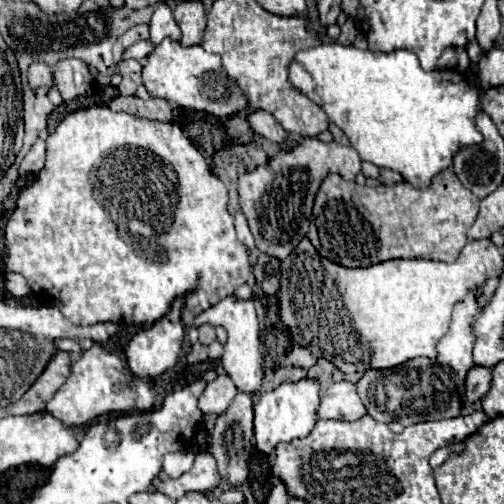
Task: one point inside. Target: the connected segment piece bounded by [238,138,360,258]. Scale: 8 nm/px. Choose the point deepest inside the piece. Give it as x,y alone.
274,198

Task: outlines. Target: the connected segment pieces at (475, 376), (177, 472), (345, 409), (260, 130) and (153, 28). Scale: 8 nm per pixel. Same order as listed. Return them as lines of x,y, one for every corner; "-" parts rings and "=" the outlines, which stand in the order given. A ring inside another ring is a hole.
474,366
466,376
466,404
474,404
486,396
492,382
492,368
=
176,452
176,454
168,454
164,458
164,472
172,478
182,476
184,472
190,470
190,464
194,460
192,452
=
336,382
332,384
326,394
320,398
320,406
316,410
318,418
328,418
328,420
358,420
366,414
366,408
362,400
358,400
356,386
352,382
=
254,110
248,114
248,122
252,126
252,130
272,142
284,142
286,140
286,130
278,124
278,120
266,112
266,110
=
164,2
154,10
152,18
150,18
150,40
154,44
160,44
164,38
172,38
172,40
180,40
180,28
172,16
170,6
166,6

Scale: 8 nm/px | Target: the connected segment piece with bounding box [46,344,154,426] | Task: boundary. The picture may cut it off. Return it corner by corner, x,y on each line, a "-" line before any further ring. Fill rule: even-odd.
94,344
92,348
84,350
76,362
72,362
70,376
48,400
46,410
66,426
74,426
86,424
108,412
144,412
150,410
152,404
154,394
148,380
138,380
138,376
134,376
114,352
108,352
100,344

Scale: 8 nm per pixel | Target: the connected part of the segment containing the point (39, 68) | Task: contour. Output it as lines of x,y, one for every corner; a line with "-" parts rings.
30,64
30,68
28,68
28,84
30,84
30,88
34,92
46,94
54,86
50,66
46,66
46,64

